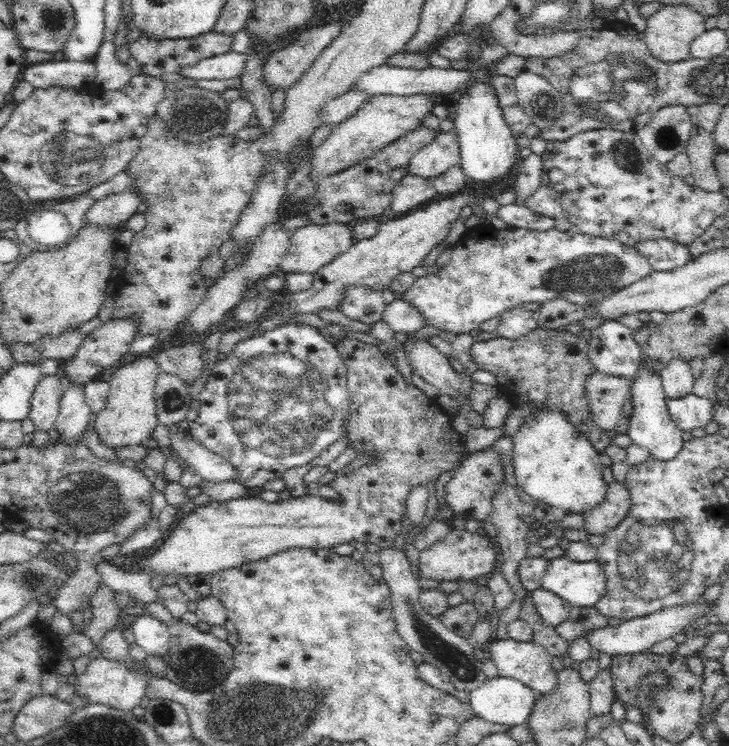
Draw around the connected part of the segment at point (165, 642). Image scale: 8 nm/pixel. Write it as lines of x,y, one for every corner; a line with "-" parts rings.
146,614
138,616
128,628
134,635
134,642
148,655
164,658
168,653
171,640
169,628
155,617

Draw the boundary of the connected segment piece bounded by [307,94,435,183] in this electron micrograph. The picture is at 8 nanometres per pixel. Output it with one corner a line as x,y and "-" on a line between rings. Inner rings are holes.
414,94
414,96
374,95
368,98
358,110
332,128
330,135
312,152
309,166
309,178
315,183
322,176
331,176
350,168
350,166
374,156
396,142
398,138
406,136
422,128
422,118
432,114
435,105
430,94

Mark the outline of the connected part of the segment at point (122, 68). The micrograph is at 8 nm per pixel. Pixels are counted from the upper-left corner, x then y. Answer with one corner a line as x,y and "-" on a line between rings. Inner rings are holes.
106,42
101,45
97,54
97,76
94,83
104,89
120,89
123,83
130,81
135,74
125,64
119,64
115,56
116,49
117,45
114,42

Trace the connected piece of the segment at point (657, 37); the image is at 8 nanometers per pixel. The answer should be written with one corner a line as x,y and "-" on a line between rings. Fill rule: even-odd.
684,5
663,6
646,19
645,44
653,57
664,63
676,63
690,58
691,43
707,32
702,14

